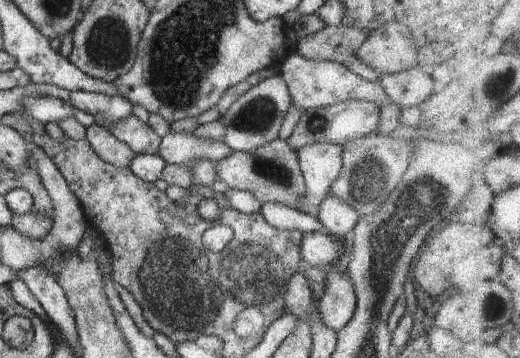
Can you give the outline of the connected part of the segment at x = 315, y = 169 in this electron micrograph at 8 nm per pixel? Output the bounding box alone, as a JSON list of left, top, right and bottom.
[297,145,342,216]

